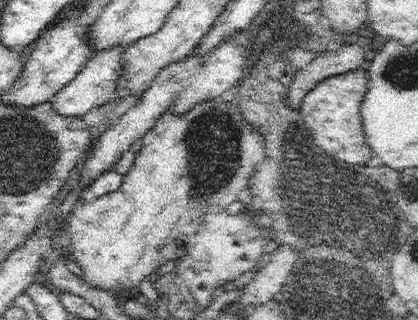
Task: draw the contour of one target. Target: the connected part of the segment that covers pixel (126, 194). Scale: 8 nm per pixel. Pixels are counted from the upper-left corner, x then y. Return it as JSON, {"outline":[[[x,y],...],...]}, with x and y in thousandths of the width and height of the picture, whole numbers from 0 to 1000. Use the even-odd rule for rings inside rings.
{"outline":[[[519,303],[490,313],[486,331],[471,331],[467,344],[457,344],[457,350],[447,350],[433,366],[423,366],[414,353],[390,356],[378,369],[371,394],[356,413],[349,413],[342,431],[333,431],[340,466],[325,481],[313,531],[297,547],[294,575],[289,575],[285,594],[239,613],[218,634],[187,634],[177,647],[158,691],[163,703],[158,725],[167,741],[165,775],[170,778],[170,803],[182,819],[182,828],[199,844],[201,875],[213,894],[268,913],[282,922],[285,934],[309,934],[313,906],[316,913],[344,906],[333,888],[347,881],[376,838],[400,834],[411,816],[423,816],[440,800],[440,788],[433,781],[438,781],[443,744],[462,738],[471,725],[471,713],[481,706],[486,675],[495,669],[500,650],[543,650],[548,638],[569,625],[593,594],[600,547],[608,541],[612,519],[632,506],[636,472],[632,469],[629,428],[603,394],[596,400],[596,388],[586,388],[577,350],[562,344],[557,325],[557,316],[545,322],[533,316],[531,303]]]}

